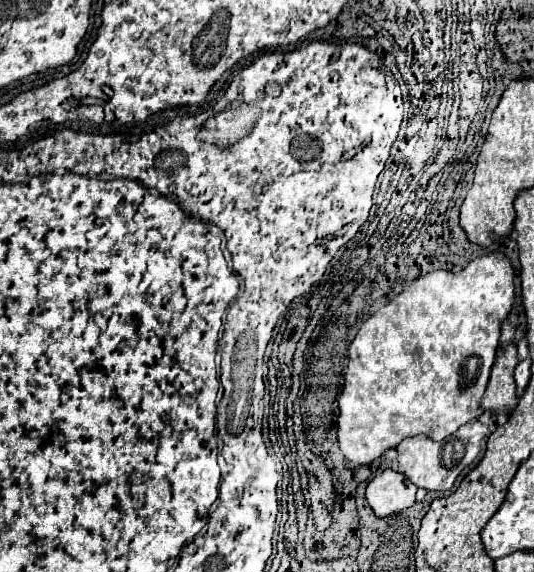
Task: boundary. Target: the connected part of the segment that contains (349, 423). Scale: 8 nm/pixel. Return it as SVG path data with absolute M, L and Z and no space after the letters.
M490 253L468 263L460 273L432 271L416 279L386 307L366 319L348 347L348 367L338 395L338 447L356 465L370 465L406 437L426 435L442 441L462 425L484 415L482 393L496 357L500 325L514 303L514 269L502 253Z

